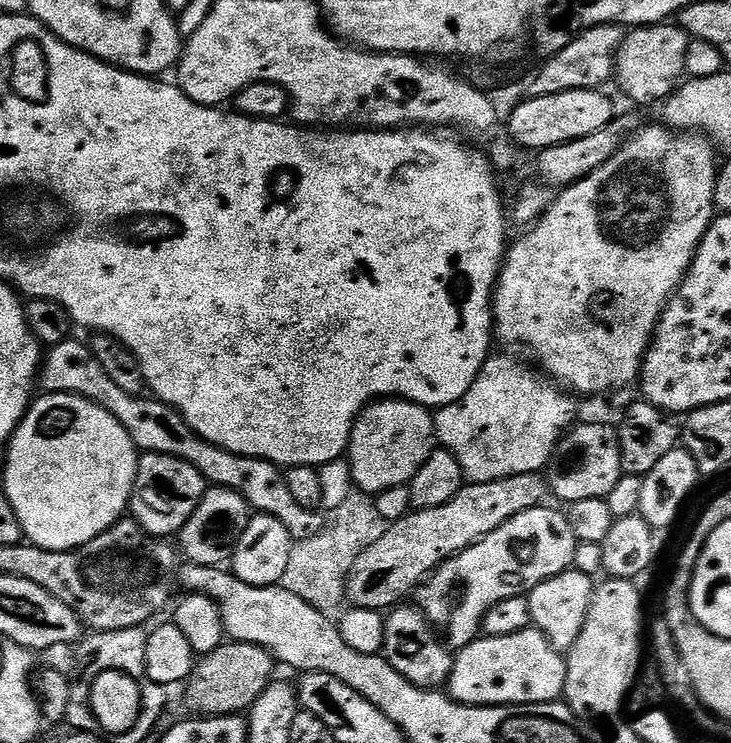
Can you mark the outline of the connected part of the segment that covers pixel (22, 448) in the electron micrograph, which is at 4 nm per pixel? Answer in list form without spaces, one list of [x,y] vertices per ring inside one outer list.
[[[44,394],[33,399],[28,411],[24,414],[23,420],[16,427],[16,433],[12,436],[12,441],[8,444],[8,455],[3,461],[3,464],[5,464],[2,491],[10,498],[10,502],[14,506],[14,514],[18,514],[18,522],[22,526],[25,537],[31,543],[51,552],[69,552],[71,548],[81,548],[86,542],[98,538],[98,534],[102,534],[105,530],[111,528],[117,520],[121,519],[129,511],[132,487],[136,481],[137,459],[138,449],[133,446],[130,434],[126,434],[126,430],[122,425],[105,408],[89,400],[84,400],[80,396]]]

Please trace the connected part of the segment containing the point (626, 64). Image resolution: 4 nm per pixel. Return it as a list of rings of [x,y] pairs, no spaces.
[[[672,22],[631,29],[616,51],[615,83],[620,83],[621,90],[636,104],[667,100],[684,76],[689,39],[688,33]]]

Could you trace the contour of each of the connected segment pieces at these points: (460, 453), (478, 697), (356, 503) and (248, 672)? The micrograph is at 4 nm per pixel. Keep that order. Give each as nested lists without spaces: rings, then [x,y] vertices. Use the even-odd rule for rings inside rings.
[[[489,355],[482,366],[478,378],[454,402],[434,412],[436,438],[439,447],[448,452],[462,466],[465,481],[473,484],[494,482],[518,474],[543,473],[552,458],[561,436],[573,427],[576,416],[576,404],[563,387],[557,386],[543,371],[531,368],[512,356]]]
[[[531,626],[509,636],[484,636],[459,649],[446,685],[460,704],[551,704],[564,695],[566,660]]]
[[[353,490],[348,498],[335,509],[328,520],[328,527],[316,535],[293,543],[289,565],[280,586],[303,601],[310,602],[319,612],[337,613],[347,599],[347,580],[357,555],[364,546],[373,544],[388,529],[389,521],[378,513],[375,499],[369,494]]]
[[[225,642],[218,650],[203,657],[192,669],[192,674],[186,681],[188,704],[196,711],[193,713],[204,718],[247,713],[273,679],[272,664],[274,665],[272,653],[262,646]]]

